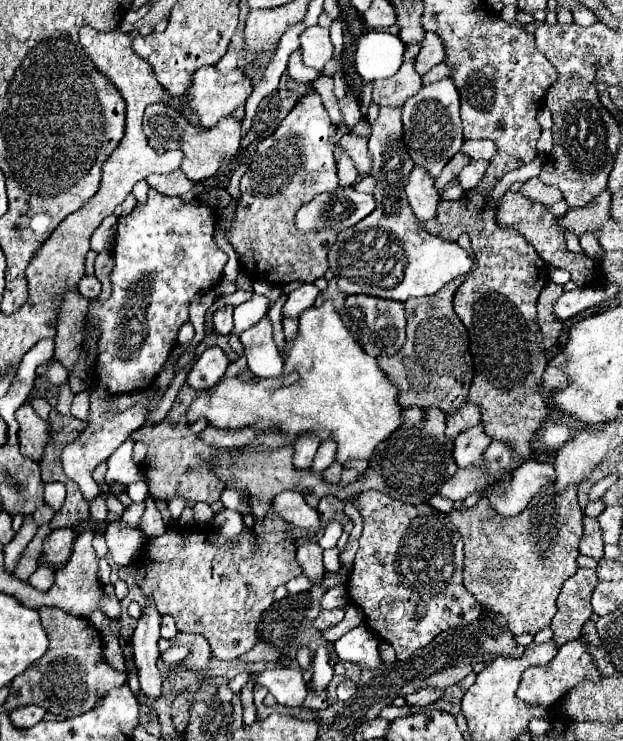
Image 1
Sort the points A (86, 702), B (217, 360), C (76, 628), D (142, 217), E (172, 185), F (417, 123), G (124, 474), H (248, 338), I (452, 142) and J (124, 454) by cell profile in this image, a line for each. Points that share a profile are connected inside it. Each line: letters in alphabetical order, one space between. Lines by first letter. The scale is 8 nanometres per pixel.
A C
B
D
E
F I
G J
H

